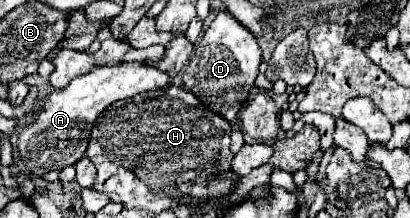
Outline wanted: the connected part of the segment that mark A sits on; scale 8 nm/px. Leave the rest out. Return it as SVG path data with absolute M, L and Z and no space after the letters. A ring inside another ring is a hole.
M121 62L117 66L99 66L77 76L67 88L55 90L47 96L43 108L37 112L33 126L27 126L19 136L19 158L27 164L27 172L43 176L49 170L63 170L85 156L91 128L97 116L113 102L137 96L141 92L167 88L171 76L155 66L143 62Z

